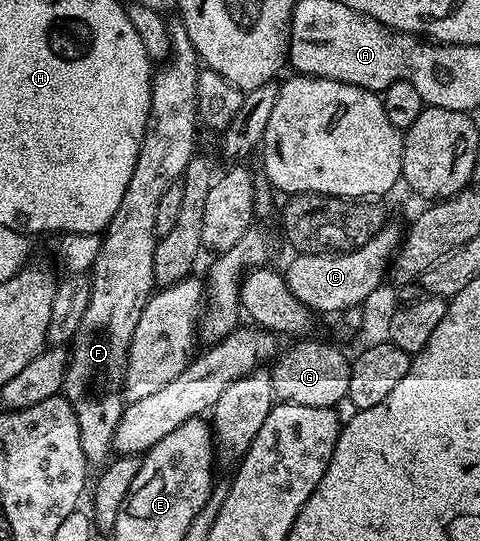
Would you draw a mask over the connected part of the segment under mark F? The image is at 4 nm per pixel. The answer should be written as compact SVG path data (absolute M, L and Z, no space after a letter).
M180 23L170 28L170 56L153 70L150 83L150 118L146 124L146 134L140 147L140 155L136 159L136 167L132 171L132 179L128 179L128 191L124 191L124 199L120 199L120 208L112 215L110 226L101 234L102 246L100 255L96 255L94 268L89 270L91 299L85 308L84 317L76 331L72 344L68 349L66 374L62 380L61 396L76 411L76 423L80 425L80 447L84 447L84 455L91 466L102 467L111 460L116 435L116 423L124 408L122 380L126 374L128 351L132 347L132 335L136 335L136 323L140 323L140 315L155 292L154 283L154 248L158 237L154 234L156 227L156 206L160 204L160 195L172 183L181 178L184 167L196 156L194 144L198 141L198 100L196 99L196 79L200 68L198 52L192 47L192 39L188 39L188 31Z

